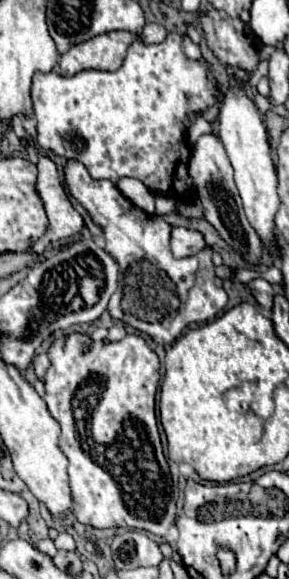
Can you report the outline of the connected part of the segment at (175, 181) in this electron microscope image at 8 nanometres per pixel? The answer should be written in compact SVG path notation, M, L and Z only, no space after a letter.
M169 34L161 44L143 44L139 38L129 46L123 66L115 72L83 70L75 76L61 76L55 70L35 72L31 86L31 100L35 102L37 144L63 158L77 158L83 162L93 178L107 178L117 182L123 176L135 176L153 194L179 198L195 192L189 174L181 174L181 162L189 162L189 146L185 142L183 118L189 112L201 112L213 106L213 82L207 78L209 64L205 60L189 60L183 54L181 38Z

